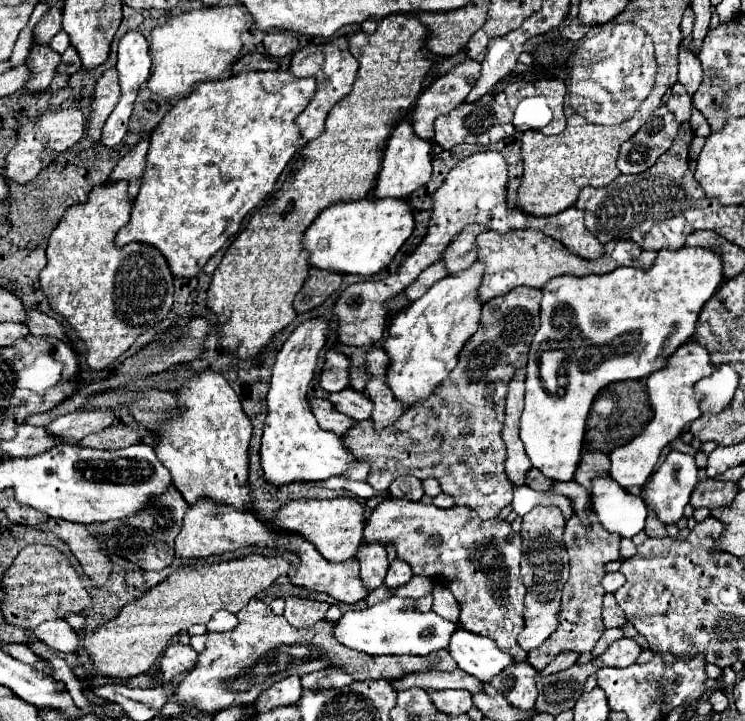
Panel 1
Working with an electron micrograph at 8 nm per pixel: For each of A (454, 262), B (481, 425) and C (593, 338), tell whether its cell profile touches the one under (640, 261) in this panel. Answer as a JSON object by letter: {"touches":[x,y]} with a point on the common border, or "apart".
{"A":{"touches":[476,244]},"B":{"touches":[510,290]},"C":{"touches":[603,273]}}

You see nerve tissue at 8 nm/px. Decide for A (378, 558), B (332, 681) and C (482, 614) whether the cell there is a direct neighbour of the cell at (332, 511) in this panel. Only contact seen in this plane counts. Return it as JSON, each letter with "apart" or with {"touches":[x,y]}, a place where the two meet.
{"A":{"touches":[357,550]},"B":"apart","C":{"touches":[362,531]}}

